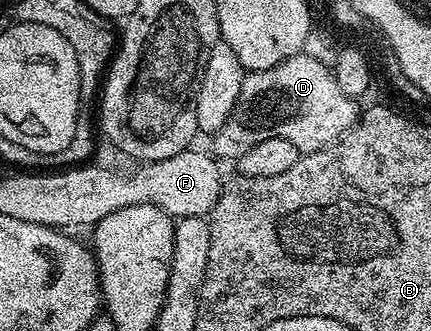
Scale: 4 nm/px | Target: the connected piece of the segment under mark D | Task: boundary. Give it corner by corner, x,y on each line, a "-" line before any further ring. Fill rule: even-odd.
302,52
275,64
275,68
250,70
246,73
243,88
239,88
239,100
235,100
235,108
231,108
227,124
223,124
223,128
219,128
217,133
212,135
211,150
221,160
239,159
243,156
243,152
247,152
247,148
255,148
259,140
269,138
267,128
261,124
257,126
259,118
263,118
263,122
269,122
273,138
273,130
277,128
277,124
283,124
287,116
291,120
297,120
303,114
303,110
319,110
319,126
325,124
333,126
335,122
347,131
357,123
359,117
357,105
354,99
343,92
343,88
339,88
330,67
324,66
319,60
311,60
311,56
-
253,110
257,122
253,120

